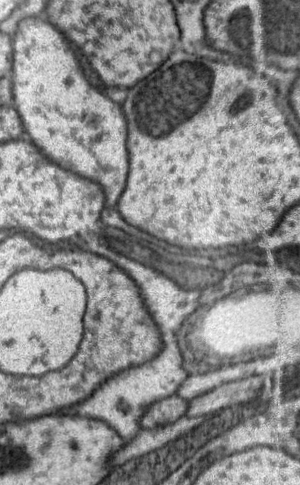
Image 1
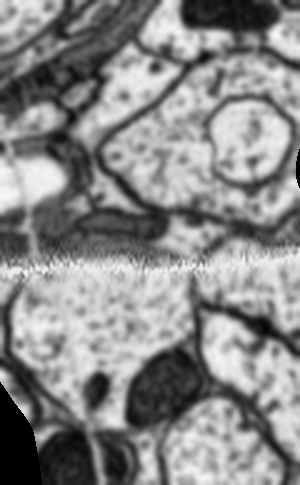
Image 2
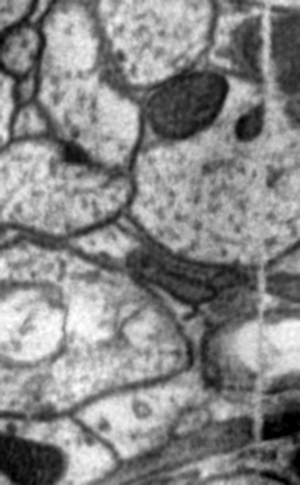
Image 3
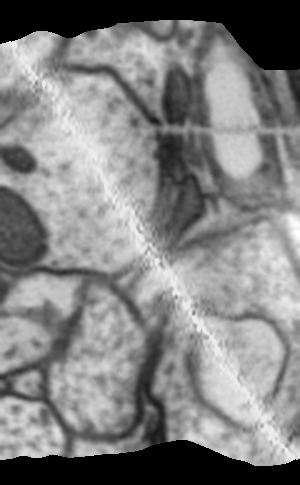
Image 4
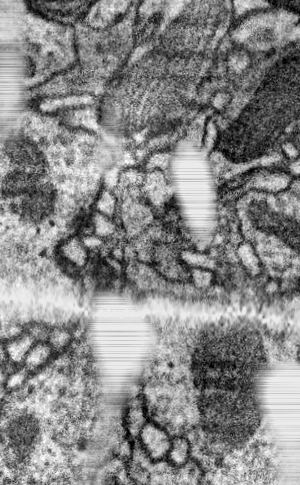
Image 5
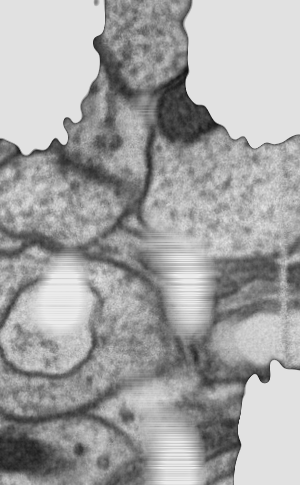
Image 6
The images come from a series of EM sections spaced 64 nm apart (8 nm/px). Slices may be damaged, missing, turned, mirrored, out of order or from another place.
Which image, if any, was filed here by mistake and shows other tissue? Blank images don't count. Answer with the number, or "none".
5

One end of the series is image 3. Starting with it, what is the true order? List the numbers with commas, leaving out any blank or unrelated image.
3, 2, 4, 6, 1

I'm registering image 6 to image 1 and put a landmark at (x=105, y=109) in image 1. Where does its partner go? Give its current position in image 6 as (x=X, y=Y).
(x=127, y=116)

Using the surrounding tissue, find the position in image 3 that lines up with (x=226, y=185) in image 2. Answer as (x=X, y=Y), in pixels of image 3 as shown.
(x=59, y=284)

